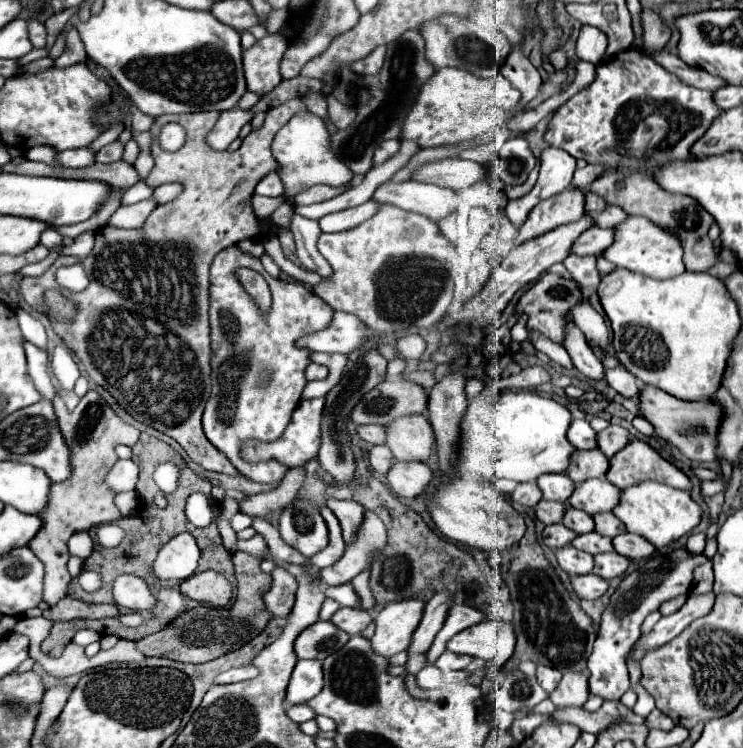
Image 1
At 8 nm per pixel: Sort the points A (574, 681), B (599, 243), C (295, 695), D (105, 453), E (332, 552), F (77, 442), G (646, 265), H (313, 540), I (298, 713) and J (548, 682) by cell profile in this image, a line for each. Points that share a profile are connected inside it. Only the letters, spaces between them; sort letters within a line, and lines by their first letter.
A
B
C
D F
E
G
H
I
J

